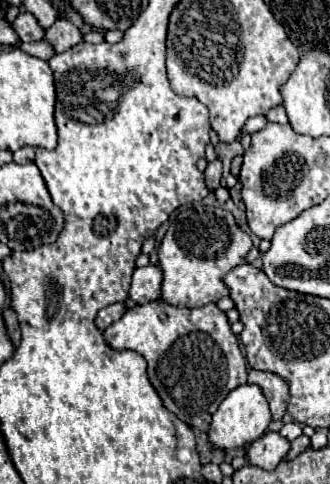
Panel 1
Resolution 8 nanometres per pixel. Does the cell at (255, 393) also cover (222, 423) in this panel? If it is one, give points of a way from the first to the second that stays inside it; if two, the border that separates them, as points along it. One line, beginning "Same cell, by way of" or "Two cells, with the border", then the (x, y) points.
Same cell, by way of (239, 398), (236, 415)

